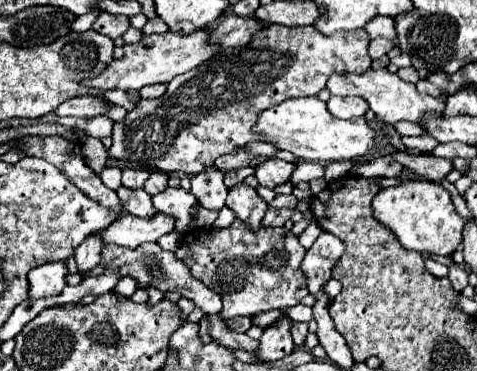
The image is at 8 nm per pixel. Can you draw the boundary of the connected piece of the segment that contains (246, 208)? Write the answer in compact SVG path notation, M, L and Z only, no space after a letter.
M239 182L233 188L229 188L227 206L237 214L241 222L247 222L251 228L259 228L261 218L267 210L265 200L261 200L257 190L247 186L245 182Z

